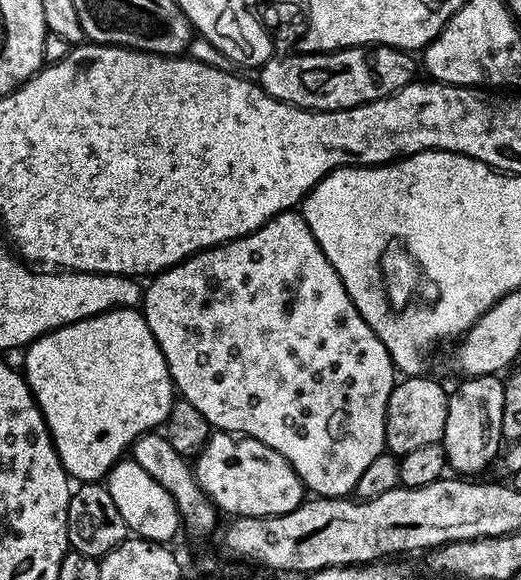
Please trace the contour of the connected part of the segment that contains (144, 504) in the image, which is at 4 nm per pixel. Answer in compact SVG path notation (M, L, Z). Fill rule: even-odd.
M133 459L119 460L106 474L105 485L119 516L123 517L123 522L127 524L132 535L167 544L174 538L177 530L180 531L181 516L171 494Z

